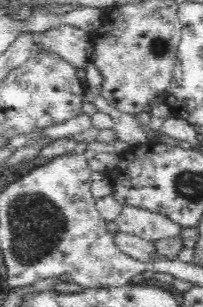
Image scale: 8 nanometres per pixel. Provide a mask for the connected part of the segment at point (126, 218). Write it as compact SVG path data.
M134 206L122 207L114 222L120 232L152 243L161 238L181 237L184 232L184 227L171 222L167 217Z

